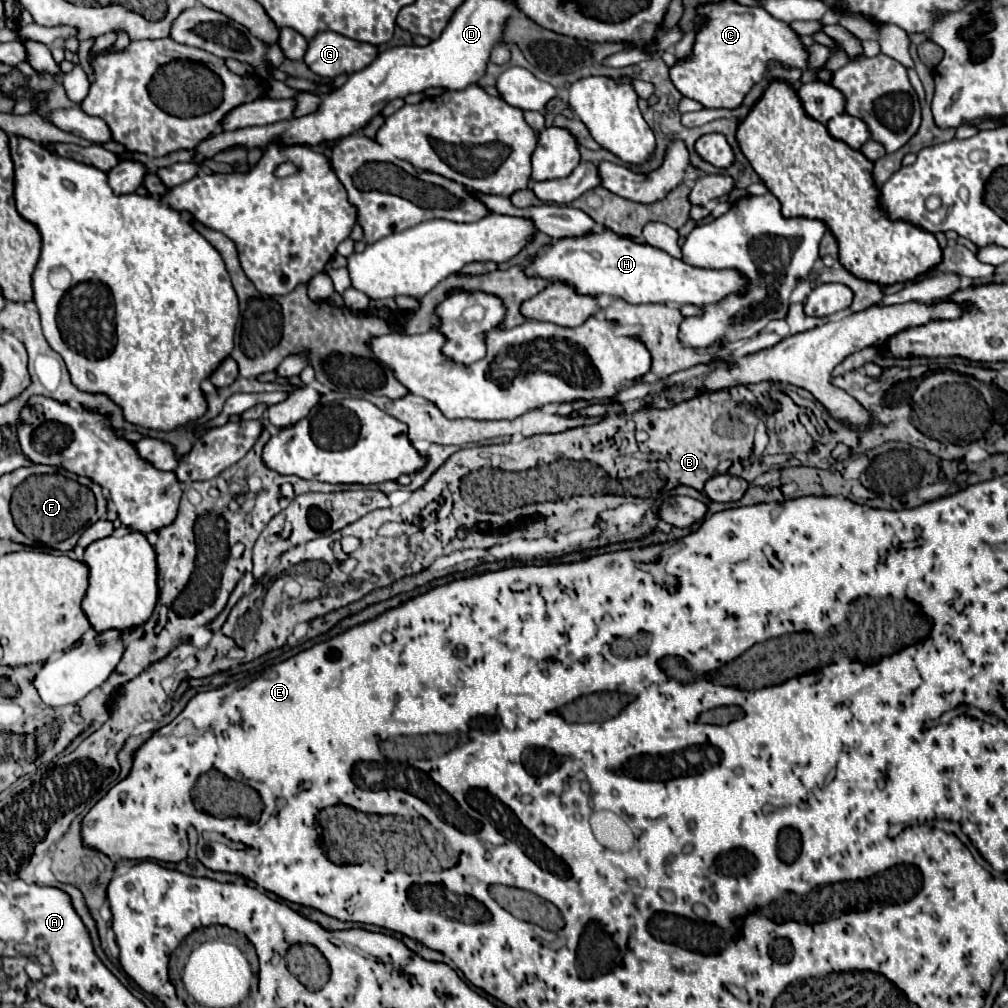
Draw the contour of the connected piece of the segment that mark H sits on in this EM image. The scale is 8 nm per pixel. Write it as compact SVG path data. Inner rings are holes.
M608 228L592 232L584 238L556 240L552 246L546 248L546 252L538 254L536 260L526 266L526 270L528 276L568 282L580 294L614 294L616 298L624 298L630 304L658 302L674 306L710 306L728 298L730 294L740 296L748 292L748 278L738 270L694 268L650 244L634 244L632 240L618 236Z

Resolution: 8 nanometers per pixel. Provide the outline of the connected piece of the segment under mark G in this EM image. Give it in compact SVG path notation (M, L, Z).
M320 32L308 42L304 62L314 74L334 78L364 70L364 66L370 66L376 56L378 48L374 44L356 42L336 32Z

